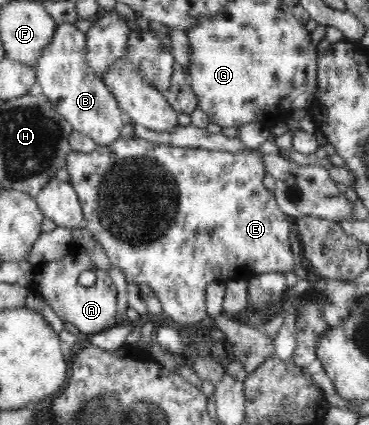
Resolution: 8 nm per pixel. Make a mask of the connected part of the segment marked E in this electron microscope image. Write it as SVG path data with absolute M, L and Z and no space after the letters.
M121 137L108 145L96 147L96 151L90 153L78 153L68 151L66 171L70 174L70 183L78 195L86 228L90 238L103 247L109 257L112 267L118 267L127 283L146 283L152 287L155 296L162 303L163 313L172 321L182 325L194 325L207 317L207 304L205 301L206 287L209 283L224 283L232 280L247 280L258 273L268 271L288 272L297 267L299 260L290 246L290 229L294 225L292 221L286 221L284 214L277 205L274 195L263 185L263 179L267 174L260 149L246 152L229 152L207 150L192 147L174 147L165 143L150 143L145 139Z

